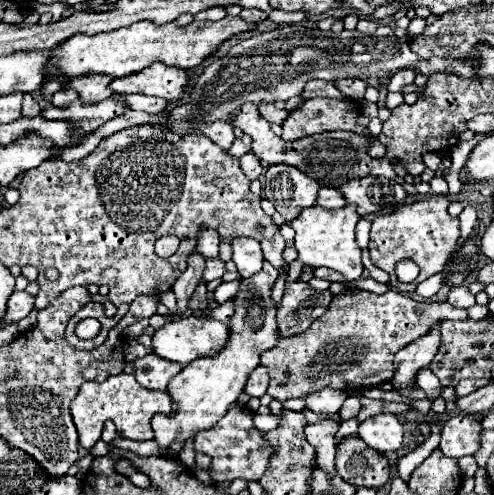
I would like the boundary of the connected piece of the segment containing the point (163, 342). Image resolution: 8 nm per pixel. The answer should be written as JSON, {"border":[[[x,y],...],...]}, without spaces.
{"border":[[[190,315],[178,319],[176,323],[166,323],[164,327],[160,327],[152,337],[152,349],[158,357],[170,359],[186,367],[198,357],[212,357],[218,351],[222,351],[228,343],[228,337],[230,337],[230,327],[226,323],[214,319],[212,315]]]}

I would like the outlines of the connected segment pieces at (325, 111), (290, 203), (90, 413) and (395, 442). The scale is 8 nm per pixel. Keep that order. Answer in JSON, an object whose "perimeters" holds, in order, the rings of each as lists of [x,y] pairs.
{"perimeters":[[[[308,99],[300,109],[288,115],[284,121],[284,141],[294,141],[300,137],[308,137],[314,133],[346,129],[354,133],[364,133],[364,129],[356,123],[358,109],[354,103],[338,101],[338,99]]],[[[270,165],[266,171],[264,197],[272,201],[286,221],[296,219],[302,209],[316,205],[318,189],[320,185],[296,167]]],[[[128,373],[108,377],[102,383],[86,381],[70,405],[70,413],[78,429],[78,441],[84,449],[90,449],[100,439],[104,421],[108,419],[114,421],[120,437],[134,439],[134,441],[148,441],[152,439],[152,429],[150,429],[152,415],[170,413],[170,411],[172,411],[172,399],[166,391],[146,389],[136,381],[134,375],[128,375]]],[[[380,413],[360,423],[358,435],[378,453],[394,453],[402,447],[404,427],[396,415]]]]}

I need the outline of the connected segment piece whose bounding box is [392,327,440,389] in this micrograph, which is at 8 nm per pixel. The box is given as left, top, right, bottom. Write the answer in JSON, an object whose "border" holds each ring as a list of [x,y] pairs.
{"border":[[[432,327],[432,333],[428,333],[420,343],[412,343],[404,349],[400,349],[394,355],[396,375],[392,379],[394,389],[406,389],[416,383],[416,375],[420,369],[430,367],[436,351],[440,345],[440,329]]]}

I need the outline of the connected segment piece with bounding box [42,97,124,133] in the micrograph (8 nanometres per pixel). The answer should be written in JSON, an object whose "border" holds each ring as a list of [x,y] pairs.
{"border":[[[78,99],[72,101],[68,107],[46,107],[42,111],[42,115],[46,119],[70,119],[82,133],[90,133],[94,129],[98,129],[100,125],[104,125],[108,119],[114,119],[118,115],[124,113],[124,103],[116,101],[116,99],[104,99],[100,103],[94,105],[84,105]]]}

